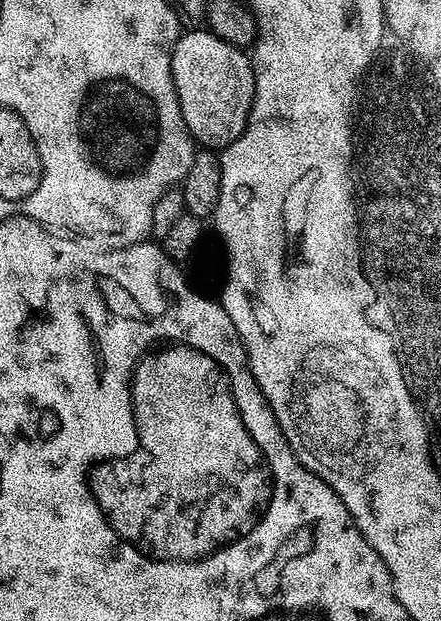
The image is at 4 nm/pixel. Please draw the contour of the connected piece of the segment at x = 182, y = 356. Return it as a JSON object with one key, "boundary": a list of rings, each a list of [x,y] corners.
{"boundary":[[[162,335],[152,339],[152,343],[144,347],[144,351],[134,354],[133,367],[129,374],[131,377],[125,382],[121,393],[121,410],[125,416],[127,413],[125,425],[133,432],[133,445],[118,454],[101,454],[87,461],[87,465],[83,466],[83,485],[88,489],[86,496],[105,510],[109,524],[111,520],[115,522],[113,530],[117,530],[121,534],[121,540],[127,546],[133,546],[133,550],[147,546],[155,552],[155,560],[163,560],[169,564],[193,564],[194,567],[204,565],[212,558],[220,558],[226,549],[234,547],[237,539],[249,538],[266,521],[267,513],[277,503],[279,486],[275,470],[271,470],[271,458],[267,458],[267,450],[263,450],[263,446],[255,442],[255,434],[251,434],[247,421],[243,419],[243,410],[239,410],[239,398],[235,398],[235,382],[231,382],[231,370],[227,370],[227,366],[219,362],[216,354],[203,350],[203,346],[185,345],[175,337]]]}

